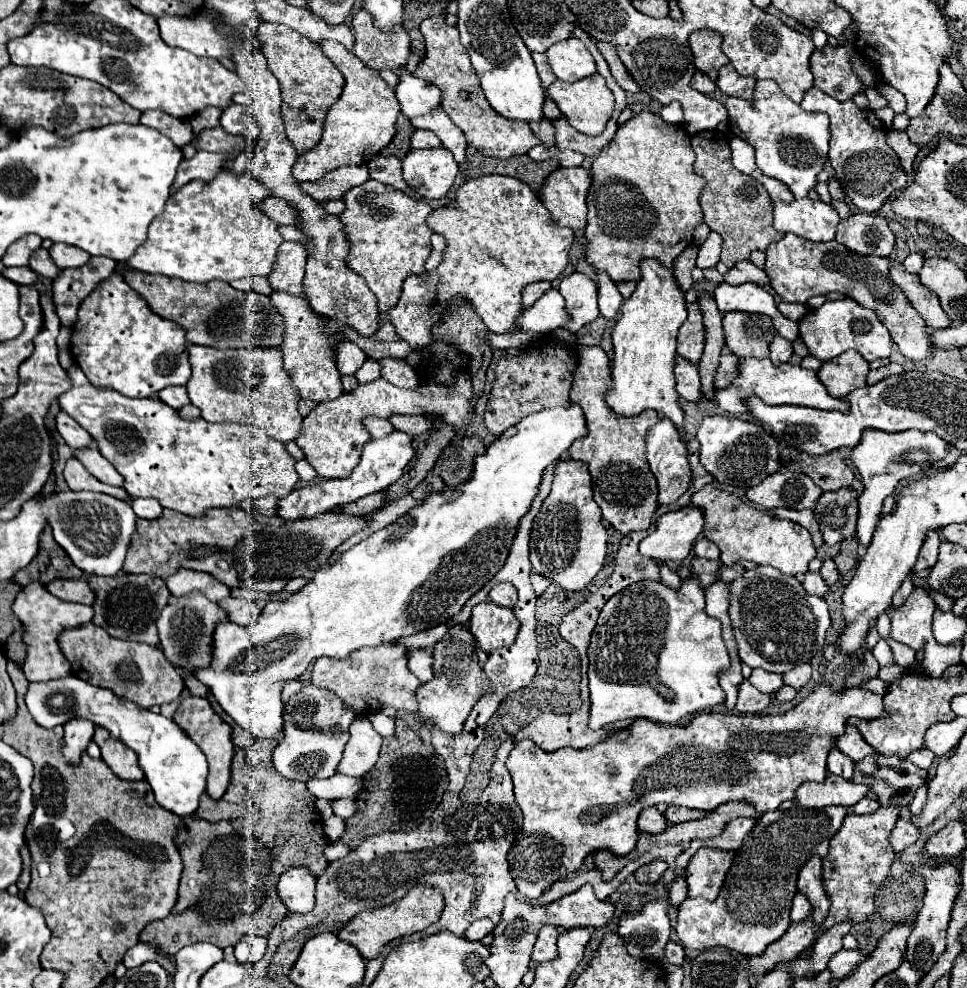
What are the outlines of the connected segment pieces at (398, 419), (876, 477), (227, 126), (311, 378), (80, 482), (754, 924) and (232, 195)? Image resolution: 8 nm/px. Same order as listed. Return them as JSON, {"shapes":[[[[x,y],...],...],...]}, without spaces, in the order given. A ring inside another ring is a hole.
{"shapes":[[[[395,414],[395,416],[389,416],[389,422],[393,424],[395,430],[407,432],[409,436],[419,436],[419,434],[423,434],[423,432],[427,432],[431,428],[431,422],[425,416]]],[[[865,430],[861,444],[853,450],[853,464],[863,478],[863,494],[859,496],[859,514],[857,519],[857,539],[864,547],[868,547],[879,522],[881,502],[897,488],[897,482],[915,474],[923,474],[935,464],[939,464],[947,456],[949,444],[941,440],[935,432],[921,432],[921,430],[905,430],[899,434],[887,434],[879,430]],[[915,466],[915,470],[913,470]]],[[[233,104],[233,106],[225,108],[221,114],[223,130],[229,134],[241,134],[247,128],[247,124],[245,124],[247,112],[249,112],[249,106],[243,106],[243,104]]],[[[273,292],[271,294],[273,306],[285,318],[285,340],[281,346],[283,352],[283,370],[289,374],[299,398],[325,402],[339,398],[341,390],[341,374],[335,368],[335,352],[341,340],[345,340],[345,326],[343,322],[335,322],[331,318],[321,318],[309,306],[309,302],[301,296],[291,296],[287,292]]],[[[77,458],[67,460],[63,476],[71,490],[95,490],[95,492],[105,492],[105,494],[117,496],[119,500],[129,500],[129,494],[123,488],[115,488],[115,486],[107,486],[107,484],[99,482],[95,476],[89,474],[89,470]]],[[[843,806],[831,808],[787,808],[761,814],[755,828],[745,836],[743,846],[737,850],[725,884],[715,902],[703,898],[687,898],[679,906],[677,934],[685,948],[707,950],[707,948],[731,948],[743,956],[759,956],[765,948],[779,940],[789,928],[791,902],[797,890],[797,874],[811,856],[823,858],[829,852],[829,840],[841,828],[847,810]]],[[[227,168],[227,172],[215,176],[211,184],[203,184],[203,180],[191,180],[167,200],[163,212],[151,222],[149,236],[143,242],[143,248],[139,248],[139,252],[135,252],[135,256],[131,256],[127,264],[133,270],[147,274],[165,274],[187,282],[231,282],[247,276],[269,276],[273,272],[283,236],[279,234],[279,226],[261,212],[259,204],[263,198],[269,198],[269,192],[259,184],[259,180],[255,180],[255,176],[251,176],[251,172],[235,174]]]]}

